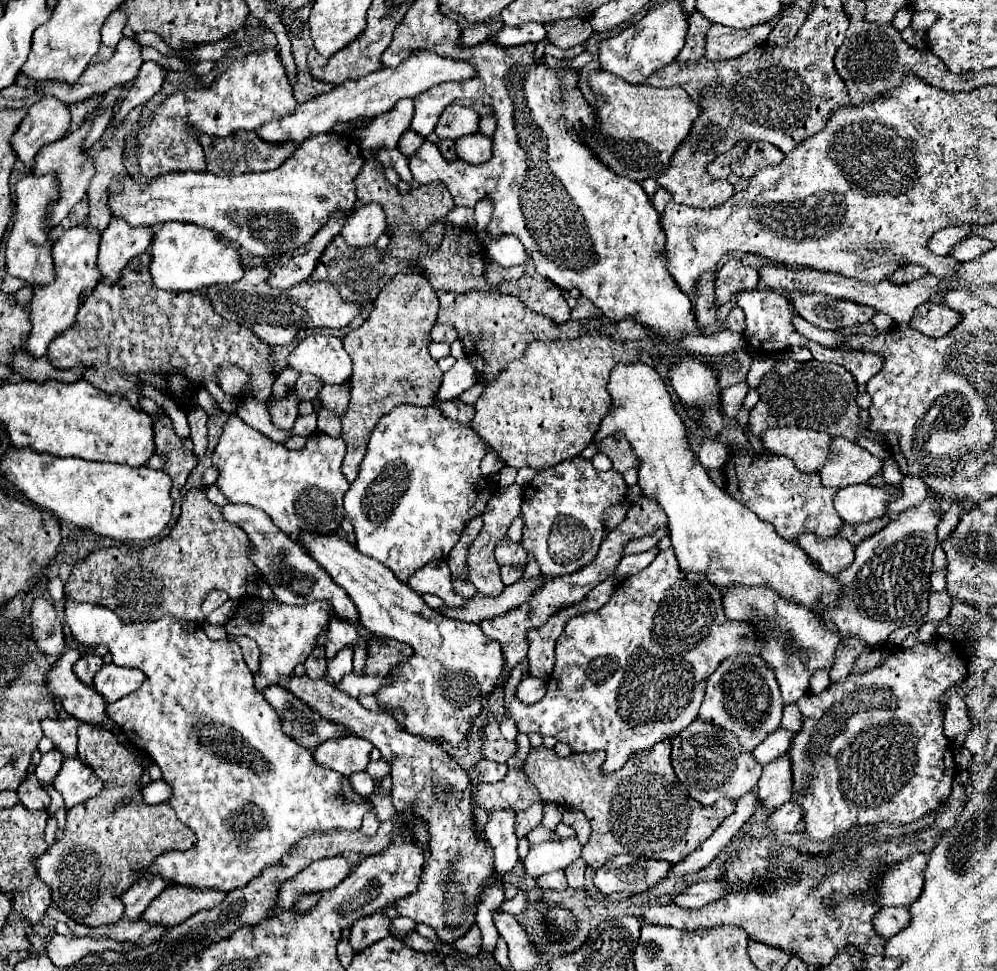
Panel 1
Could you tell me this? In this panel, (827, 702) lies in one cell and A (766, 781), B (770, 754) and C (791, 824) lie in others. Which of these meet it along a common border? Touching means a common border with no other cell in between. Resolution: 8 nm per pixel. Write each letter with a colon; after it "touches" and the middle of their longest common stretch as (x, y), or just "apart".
A: touches (792, 774)
B: touches (791, 742)
C: touches (801, 808)

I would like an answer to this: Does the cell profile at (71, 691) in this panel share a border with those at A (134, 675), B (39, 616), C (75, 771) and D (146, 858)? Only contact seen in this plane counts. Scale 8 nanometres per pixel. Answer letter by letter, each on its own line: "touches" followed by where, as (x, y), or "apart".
A: touches (100, 694)
B: touches (60, 654)
C: apart
D: touches (92, 724)

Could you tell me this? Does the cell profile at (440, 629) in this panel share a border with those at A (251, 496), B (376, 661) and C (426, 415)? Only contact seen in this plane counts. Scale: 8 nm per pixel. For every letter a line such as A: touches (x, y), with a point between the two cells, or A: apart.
A: touches (316, 534)
B: touches (400, 641)
C: touches (382, 563)

